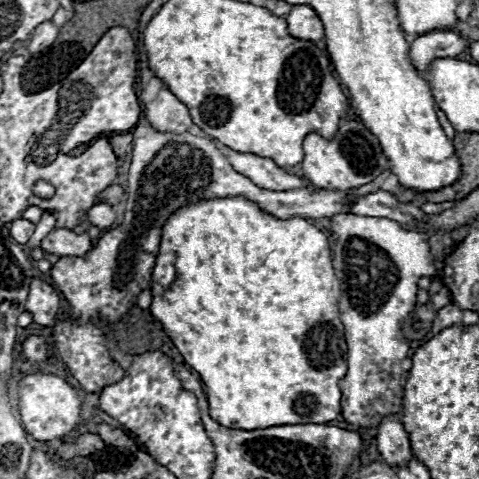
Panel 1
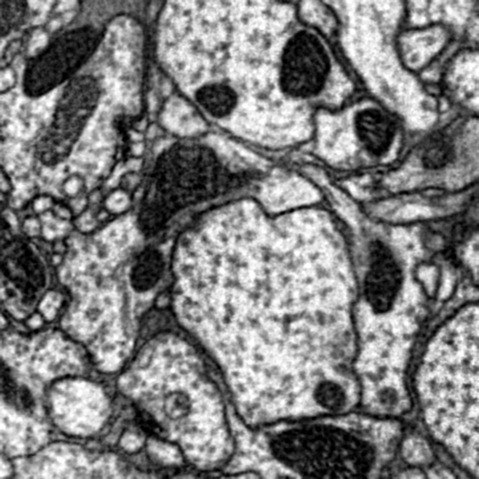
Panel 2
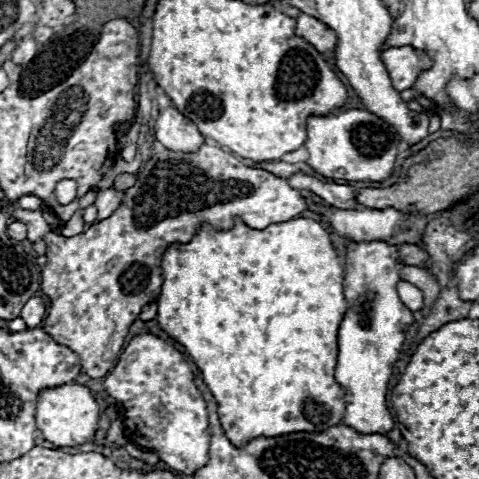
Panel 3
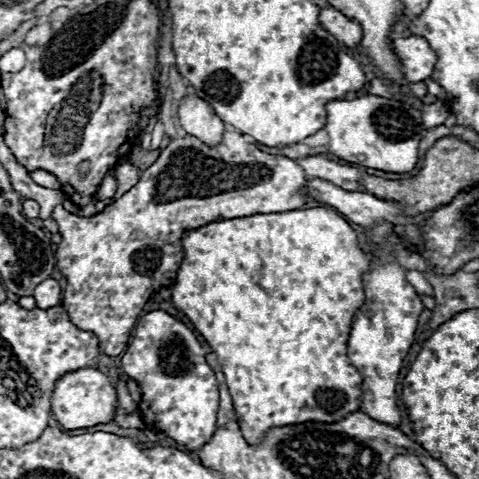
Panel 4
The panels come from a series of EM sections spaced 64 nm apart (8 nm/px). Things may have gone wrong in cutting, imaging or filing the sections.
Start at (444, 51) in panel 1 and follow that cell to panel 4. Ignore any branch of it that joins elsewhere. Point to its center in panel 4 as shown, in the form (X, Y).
(418, 58)

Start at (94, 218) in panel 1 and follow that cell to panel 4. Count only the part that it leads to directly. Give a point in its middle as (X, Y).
(127, 175)

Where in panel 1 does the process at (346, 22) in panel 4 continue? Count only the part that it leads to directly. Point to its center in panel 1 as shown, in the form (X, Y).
(304, 23)

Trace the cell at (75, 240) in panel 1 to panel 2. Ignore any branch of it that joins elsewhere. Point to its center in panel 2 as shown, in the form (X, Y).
(53, 228)

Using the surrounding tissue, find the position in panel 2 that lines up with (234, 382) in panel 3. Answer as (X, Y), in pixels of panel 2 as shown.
(251, 372)

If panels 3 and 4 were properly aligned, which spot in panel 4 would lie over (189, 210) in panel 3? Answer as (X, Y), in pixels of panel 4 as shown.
(206, 193)

